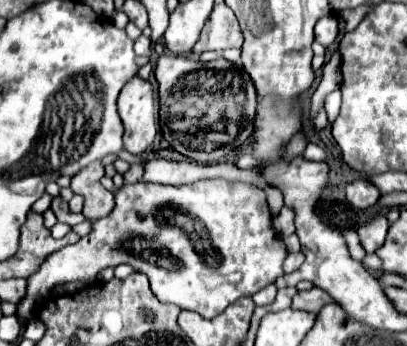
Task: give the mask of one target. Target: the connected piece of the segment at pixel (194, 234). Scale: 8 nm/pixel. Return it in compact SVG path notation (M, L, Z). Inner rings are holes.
M208 179L178 187L160 183L124 183L120 191L116 191L116 205L112 213L104 219L94 221L92 227L94 229L90 235L48 255L46 263L40 265L40 271L28 277L26 295L18 303L18 317L26 321L36 317L38 305L48 299L48 291L52 291L52 287L70 281L92 283L104 267L116 267L120 263L128 263L134 267L134 271L148 275L152 293L162 303L174 303L182 309L196 311L206 319L220 315L240 297L254 295L262 287L274 283L278 277L284 275L282 263L286 259L286 245L274 231L266 193L250 183L234 183L226 179Z

